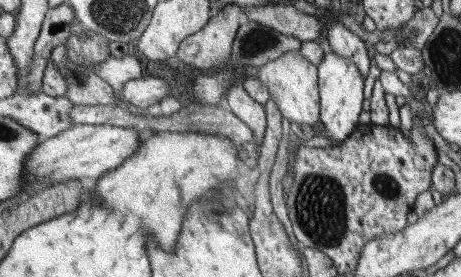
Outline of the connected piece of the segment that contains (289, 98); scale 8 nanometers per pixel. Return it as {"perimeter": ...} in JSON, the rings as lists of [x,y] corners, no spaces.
{"perimeter":[[[299,51],[283,53],[277,57],[277,59],[254,69],[250,77],[264,83],[264,87],[272,94],[270,99],[273,99],[273,101],[280,106],[281,115],[283,115],[285,119],[288,119],[290,122],[305,123],[305,125],[310,125],[311,127],[314,127],[317,122],[321,123],[321,97],[320,93],[317,93],[317,67],[315,67],[313,62],[307,61]]]}

